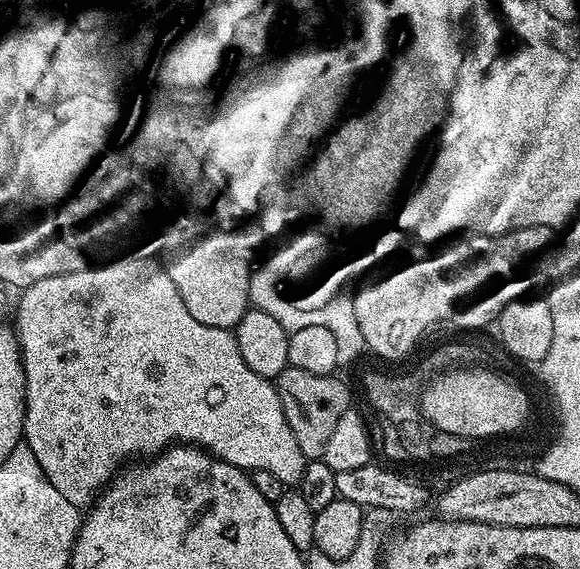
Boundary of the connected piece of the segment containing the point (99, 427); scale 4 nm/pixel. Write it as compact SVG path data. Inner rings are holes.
M119 257L111 263L95 265L76 273L44 277L44 281L36 281L36 285L21 292L16 334L18 343L22 346L22 364L26 377L26 416L22 434L24 445L32 449L48 481L52 481L52 486L66 500L72 501L72 505L86 509L93 504L102 488L123 470L124 465L143 457L158 455L167 447L193 445L210 452L214 458L223 459L225 463L241 467L247 472L264 471L280 477L284 484L301 484L306 475L308 460L296 441L296 433L292 433L292 425L288 425L288 417L284 417L284 405L280 405L277 386L271 380L260 377L260 373L252 373L252 369L248 369L244 357L240 357L240 345L236 345L233 330L204 325L204 321L196 321L196 317L188 313L188 305L184 305L184 297L180 297L176 281L168 277L165 266L159 260L157 263L154 259L130 258Z

